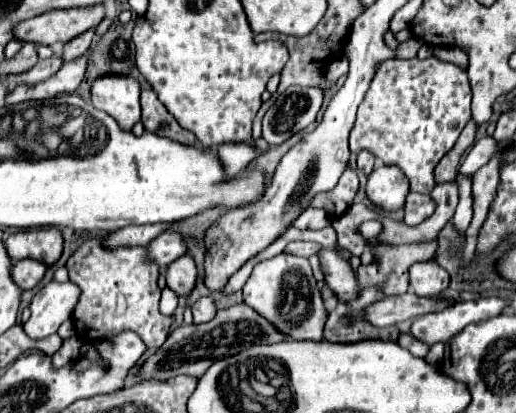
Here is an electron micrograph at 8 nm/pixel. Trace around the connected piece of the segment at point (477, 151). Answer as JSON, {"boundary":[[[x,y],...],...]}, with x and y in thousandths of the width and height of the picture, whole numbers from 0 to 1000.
{"boundary":[[[936,332],[901,375],[901,385],[893,395],[893,419],[917,424],[924,409],[932,409],[963,370],[963,361],[967,361],[967,346],[955,332]]]}

